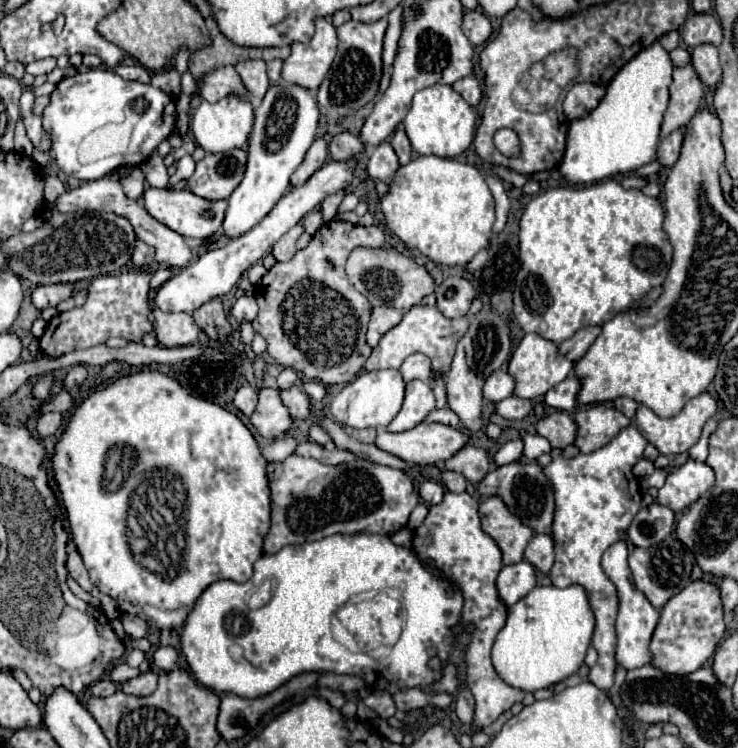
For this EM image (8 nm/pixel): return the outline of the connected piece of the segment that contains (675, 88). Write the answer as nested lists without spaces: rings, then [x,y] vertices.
[[[691,64],[673,70],[673,82],[669,86],[669,106],[661,124],[661,140],[671,132],[683,128],[693,112],[703,104],[703,84]]]

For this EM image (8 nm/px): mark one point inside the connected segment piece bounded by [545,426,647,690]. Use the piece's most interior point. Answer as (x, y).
(597, 495)

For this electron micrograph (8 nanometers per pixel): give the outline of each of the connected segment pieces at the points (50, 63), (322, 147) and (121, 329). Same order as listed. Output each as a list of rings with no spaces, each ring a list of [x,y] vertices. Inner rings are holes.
[[[43,58],[43,60],[35,60],[35,62],[27,64],[27,72],[33,74],[33,76],[39,76],[39,74],[51,72],[55,66],[57,66],[55,58]]]
[[[317,138],[317,140],[311,144],[311,148],[307,150],[301,166],[293,172],[291,184],[293,184],[293,186],[303,184],[325,160],[327,160],[327,142],[325,142],[323,138]]]
[[[153,268],[125,270],[121,274],[97,276],[87,288],[87,300],[67,312],[57,314],[41,336],[41,354],[43,356],[61,356],[75,348],[89,348],[105,344],[111,336],[121,336],[133,342],[141,342],[145,332],[151,332],[151,322],[147,320],[149,310],[149,280],[155,274]]]

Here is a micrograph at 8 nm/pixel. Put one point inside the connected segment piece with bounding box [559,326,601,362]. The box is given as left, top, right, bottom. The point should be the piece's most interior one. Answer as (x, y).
(574, 348)

